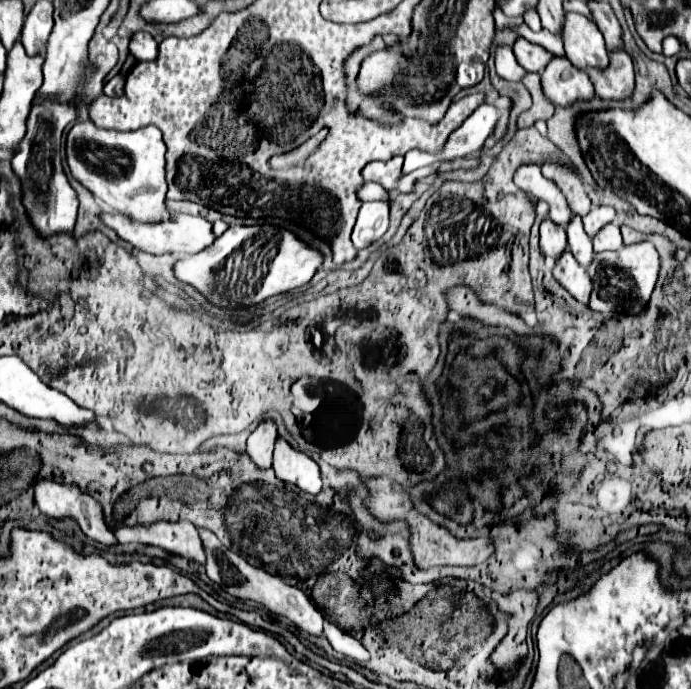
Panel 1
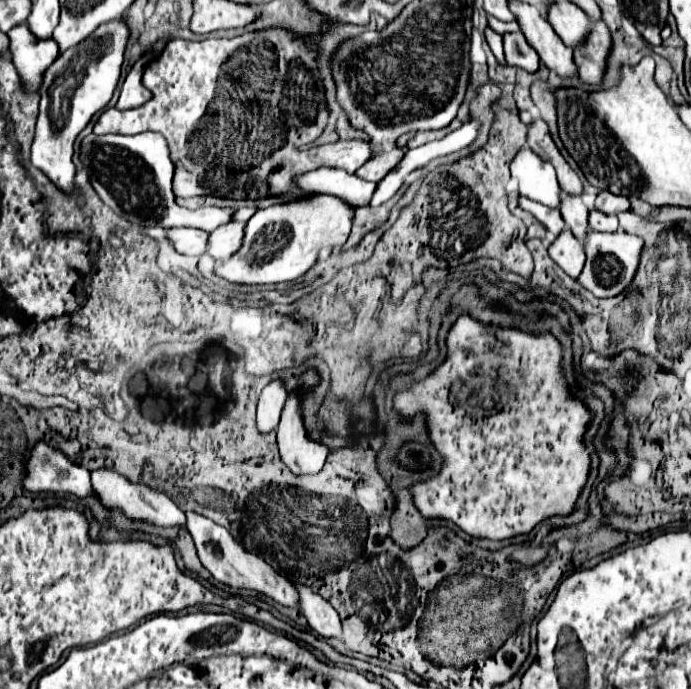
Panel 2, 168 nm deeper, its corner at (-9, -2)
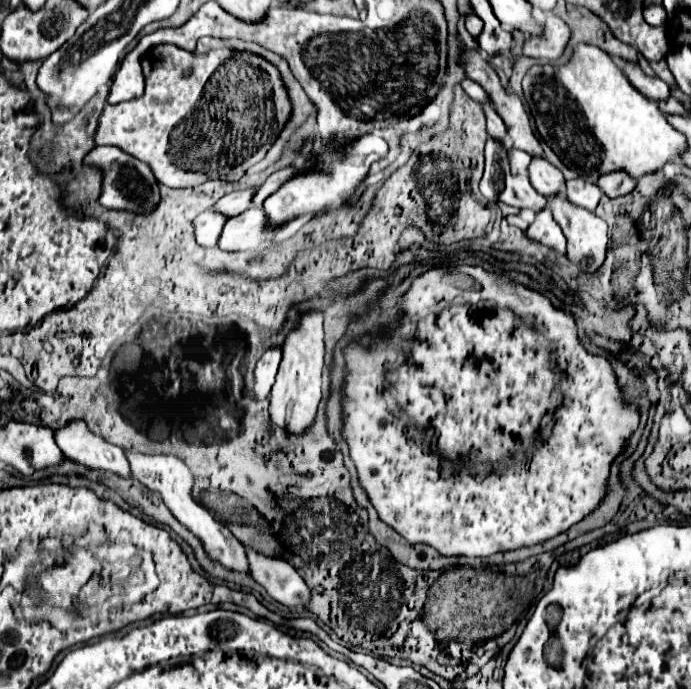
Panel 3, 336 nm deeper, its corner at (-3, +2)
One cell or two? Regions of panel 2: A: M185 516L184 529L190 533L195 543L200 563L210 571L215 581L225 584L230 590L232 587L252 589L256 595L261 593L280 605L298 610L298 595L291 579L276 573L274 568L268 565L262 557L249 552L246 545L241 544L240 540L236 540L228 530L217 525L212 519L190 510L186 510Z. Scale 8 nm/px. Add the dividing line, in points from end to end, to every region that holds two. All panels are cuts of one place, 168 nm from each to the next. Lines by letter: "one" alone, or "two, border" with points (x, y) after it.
A: one

